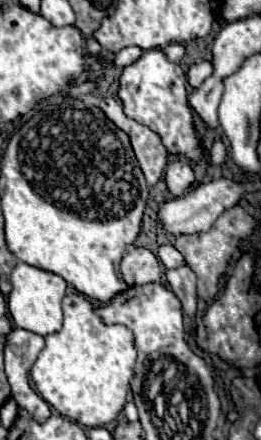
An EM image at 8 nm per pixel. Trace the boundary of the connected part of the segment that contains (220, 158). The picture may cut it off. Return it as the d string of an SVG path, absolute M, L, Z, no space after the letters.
M216 139L212 143L212 147L210 147L210 163L212 165L224 165L226 163L226 157L228 157L228 153L226 153L224 143L220 139Z

